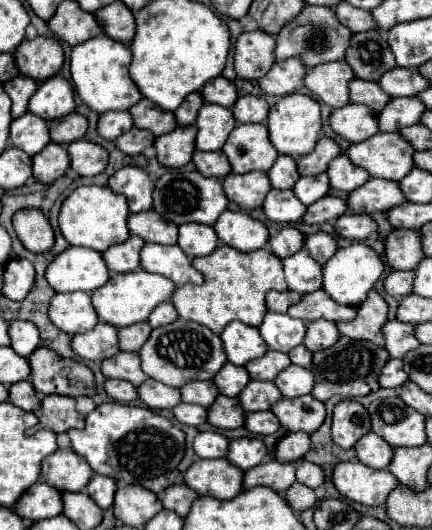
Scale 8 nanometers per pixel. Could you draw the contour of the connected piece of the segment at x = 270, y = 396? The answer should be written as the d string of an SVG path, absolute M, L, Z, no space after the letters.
M250 381L240 393L240 405L244 411L266 411L280 399L280 391L272 381Z

